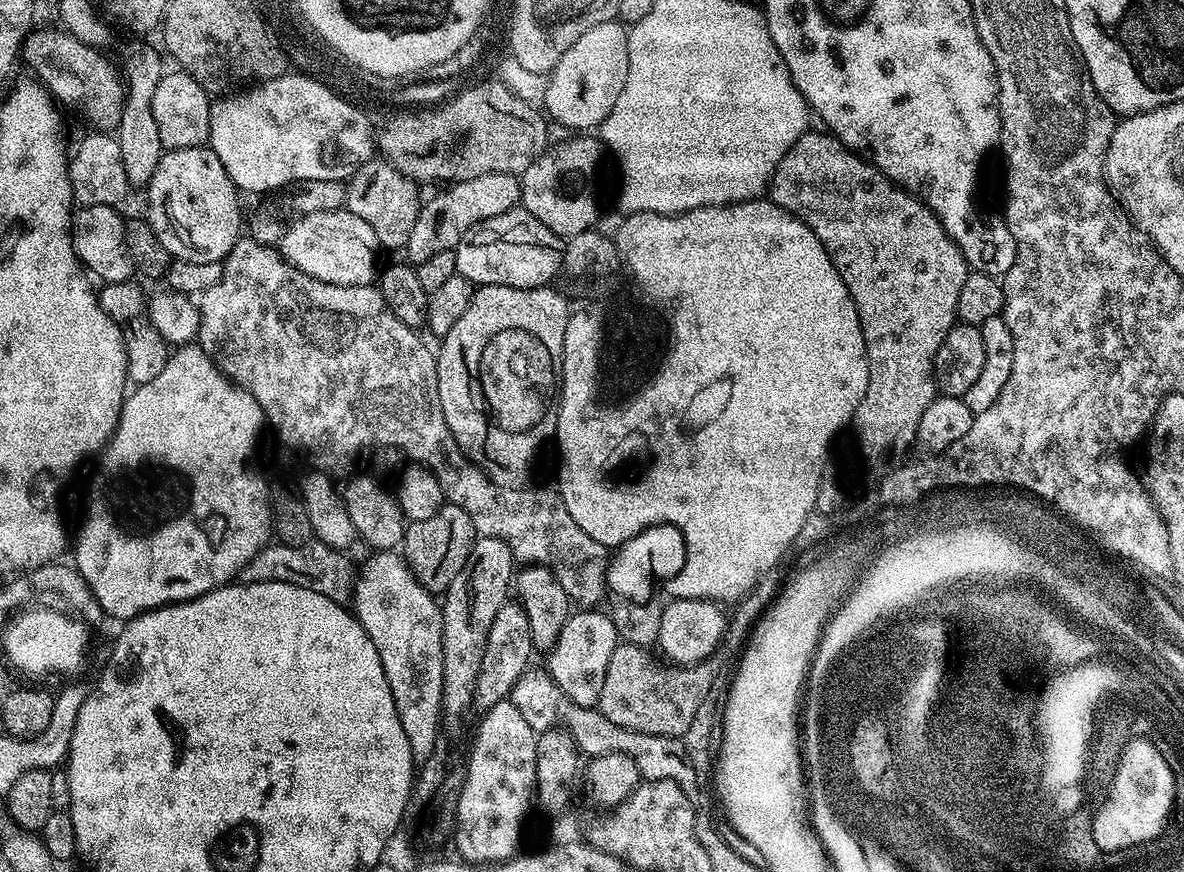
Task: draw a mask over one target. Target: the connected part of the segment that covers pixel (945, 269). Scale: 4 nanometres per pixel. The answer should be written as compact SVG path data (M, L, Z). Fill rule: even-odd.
M810 130L806 134L802 134L802 138L798 138L798 142L794 142L794 146L790 146L790 150L782 158L782 162L778 162L778 166L772 175L770 199L779 208L783 208L790 215L800 219L803 224L810 226L810 230L814 230L818 242L822 242L822 246L830 254L830 258L834 262L842 282L846 282L846 290L850 290L850 298L858 310L858 322L862 326L862 338L866 342L868 376L874 376L874 380L880 380L880 382L882 380L890 380L896 386L898 384L900 386L910 386L910 388L912 386L914 388L922 386L920 382L926 378L926 374L934 374L938 346L942 346L946 334L952 329L952 325L957 323L956 306L958 304L958 293L966 283L966 278L970 271L966 258L959 246L950 238L950 234L946 234L942 222L932 213L925 201L921 200L919 196L912 195L908 189L901 188L884 172L879 172L869 160L856 155L851 148L846 147L835 136L824 130L816 131Z

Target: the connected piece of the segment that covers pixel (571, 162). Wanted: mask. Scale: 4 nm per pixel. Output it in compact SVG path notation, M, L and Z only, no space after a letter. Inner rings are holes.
M592 134L573 136L576 136L573 140L564 140L561 144L553 143L519 177L520 199L523 208L530 214L534 214L534 218L538 218L538 222L542 222L542 226L554 230L554 234L558 234L562 238L589 231L595 225L592 223L596 220L596 200L592 195L596 192L596 171L600 168L602 144Z

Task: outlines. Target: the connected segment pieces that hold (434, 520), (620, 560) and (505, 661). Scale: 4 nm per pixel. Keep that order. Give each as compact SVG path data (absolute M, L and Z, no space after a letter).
M444 503L431 518L413 520L405 527L402 555L409 570L416 575L425 590L433 594L448 591L450 582L462 574L462 566L466 566L466 558L470 558L472 545L476 543L478 533L470 514L453 504Z
M657 524L639 532L634 538L620 545L611 555L608 563L607 578L608 590L612 590L617 599L647 604L651 601L652 578L654 568L661 580L667 580L678 574L685 566L686 544L685 536L672 524Z
M518 602L504 604L494 614L494 626L486 638L486 650L482 650L482 666L478 666L478 678L474 686L472 712L483 714L490 711L498 702L511 697L518 678L529 671L528 659L534 656L530 638L530 622L524 613L524 607Z

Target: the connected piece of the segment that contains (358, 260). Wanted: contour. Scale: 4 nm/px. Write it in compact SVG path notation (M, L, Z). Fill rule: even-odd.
M347 208L303 213L281 235L281 256L295 268L320 281L338 285L368 285L378 276L378 251L382 245L374 230Z

